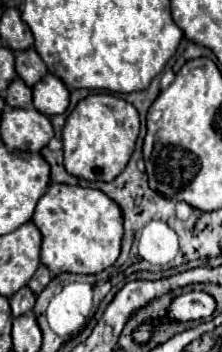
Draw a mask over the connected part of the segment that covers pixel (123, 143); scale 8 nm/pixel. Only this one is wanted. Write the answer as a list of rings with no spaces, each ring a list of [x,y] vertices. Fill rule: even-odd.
[[[110,93],[88,95],[66,119],[62,131],[64,167],[68,173],[86,181],[112,181],[124,171],[128,159],[132,157],[138,133],[140,117],[132,103]]]

